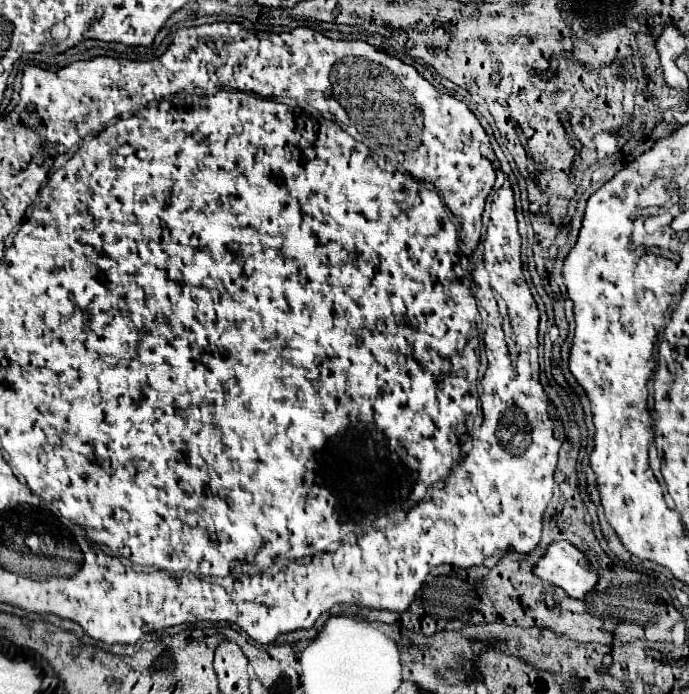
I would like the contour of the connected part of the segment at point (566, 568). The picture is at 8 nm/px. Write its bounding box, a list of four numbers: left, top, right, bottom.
[533,542,597,598]

